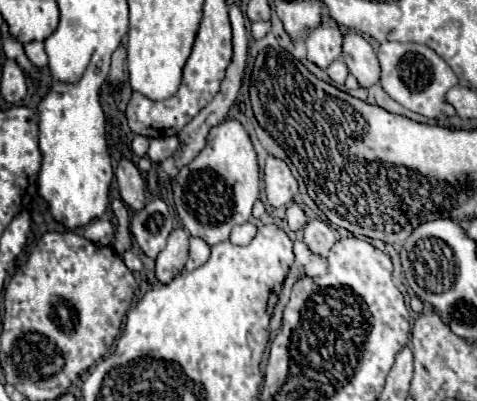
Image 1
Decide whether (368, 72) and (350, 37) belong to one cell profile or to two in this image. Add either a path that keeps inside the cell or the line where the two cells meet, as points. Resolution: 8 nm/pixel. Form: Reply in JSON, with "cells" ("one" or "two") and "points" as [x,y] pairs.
{"cells":"one","points":[[359,54]]}

